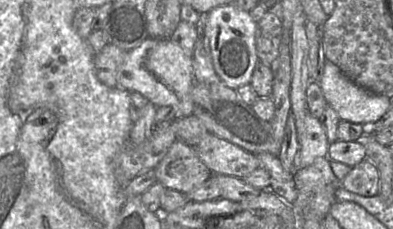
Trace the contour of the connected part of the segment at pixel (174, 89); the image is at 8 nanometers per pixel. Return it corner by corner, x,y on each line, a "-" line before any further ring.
147,38
139,47
128,51
117,72
118,87
142,94
157,108
173,107
178,117
193,114
191,89
194,82
193,58
171,39

